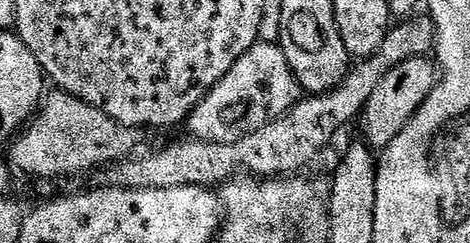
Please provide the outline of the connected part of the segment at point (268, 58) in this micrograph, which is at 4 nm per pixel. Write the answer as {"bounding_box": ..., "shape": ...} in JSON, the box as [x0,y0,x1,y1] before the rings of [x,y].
{"bounding_box":[193,40,300,130],"shape":[[[265,40],[255,42],[254,47],[244,52],[244,56],[240,56],[240,60],[232,66],[228,76],[224,76],[224,80],[216,88],[210,90],[208,96],[199,104],[196,117],[193,119],[196,129],[202,130],[205,126],[212,125],[217,118],[232,113],[237,106],[250,106],[258,101],[270,106],[281,98],[287,98],[287,103],[290,104],[299,101],[300,87],[294,78],[292,68],[281,46],[273,41],[270,42],[265,42]]]}

